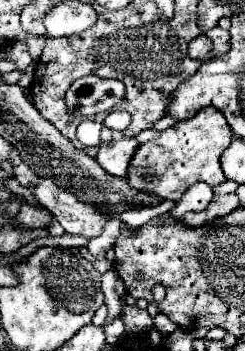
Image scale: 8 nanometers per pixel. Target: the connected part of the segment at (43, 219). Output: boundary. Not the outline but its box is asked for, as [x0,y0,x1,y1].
[16,203,52,229]

